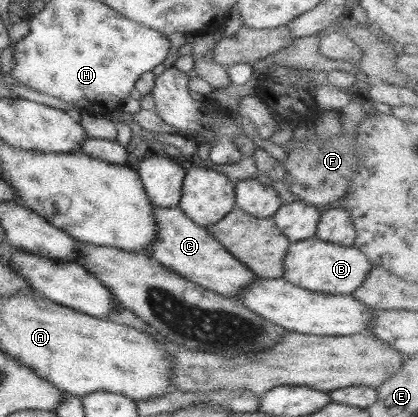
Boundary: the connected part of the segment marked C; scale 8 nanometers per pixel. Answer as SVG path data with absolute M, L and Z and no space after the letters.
M154 206L153 216L157 220L158 241L154 242L152 247L144 253L161 262L166 268L205 289L234 298L259 278L231 252L224 249L217 238L207 232L206 227L201 227L189 219L181 208Z

